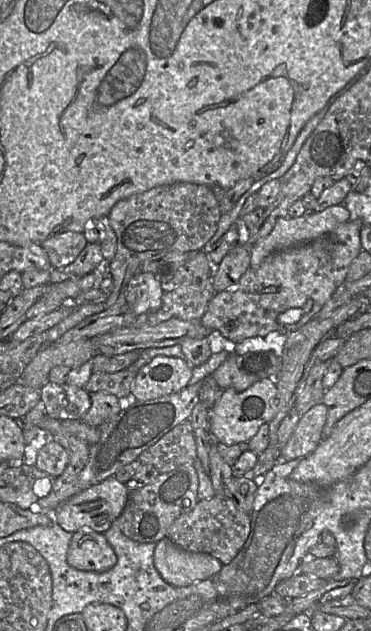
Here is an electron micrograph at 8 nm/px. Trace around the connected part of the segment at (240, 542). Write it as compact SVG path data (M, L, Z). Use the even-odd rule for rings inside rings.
M224 495L199 500L195 507L180 515L167 532L177 547L189 551L209 554L223 565L229 564L239 553L250 533L251 516Z

